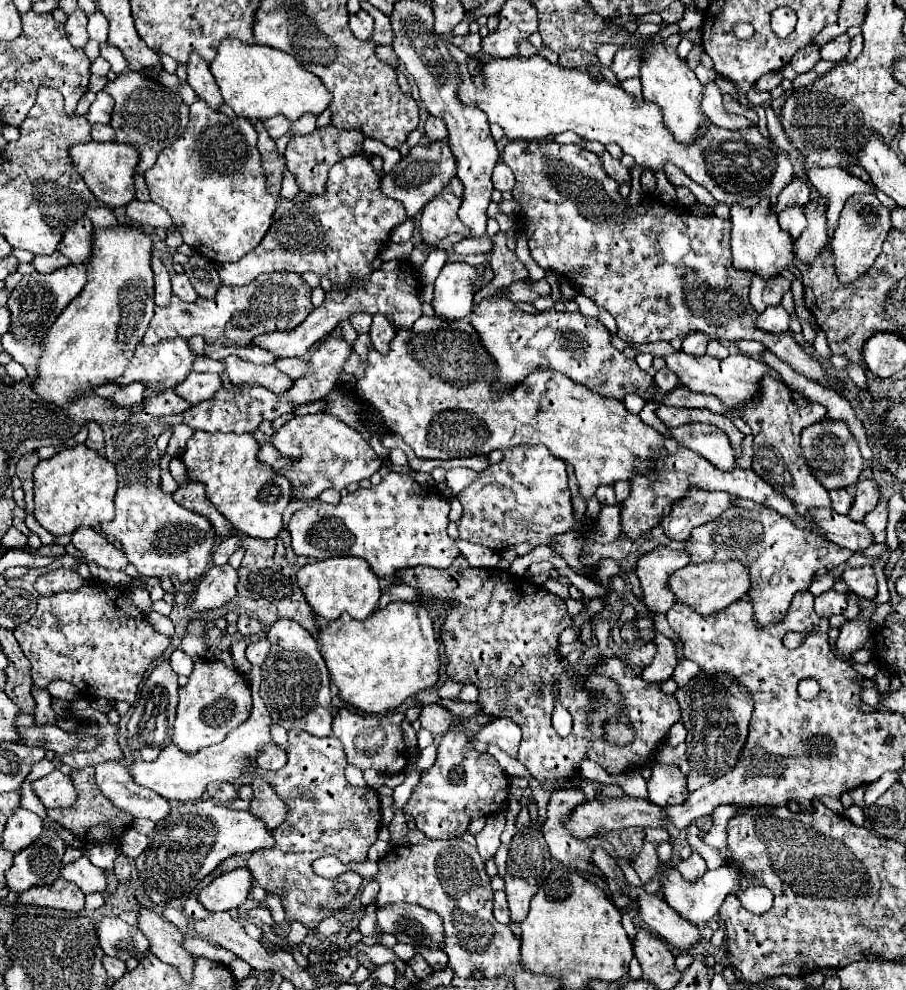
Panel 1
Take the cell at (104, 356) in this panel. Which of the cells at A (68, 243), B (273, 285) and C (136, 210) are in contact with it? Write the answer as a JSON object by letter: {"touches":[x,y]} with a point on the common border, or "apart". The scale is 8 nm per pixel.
{"A":{"touches":[91,247]},"B":{"touches":[148,325]},"C":{"touches":[139,226]}}

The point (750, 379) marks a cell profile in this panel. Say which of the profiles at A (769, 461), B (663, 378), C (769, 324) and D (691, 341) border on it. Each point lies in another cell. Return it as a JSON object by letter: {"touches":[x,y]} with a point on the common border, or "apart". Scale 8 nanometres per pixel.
{"A":{"touches":[758,387]},"B":{"touches":[674,374]},"C":"apart","D":{"touches":[692,354]}}

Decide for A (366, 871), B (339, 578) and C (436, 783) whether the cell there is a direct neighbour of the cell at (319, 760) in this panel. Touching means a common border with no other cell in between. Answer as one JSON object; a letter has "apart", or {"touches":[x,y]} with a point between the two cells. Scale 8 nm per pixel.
{"A":{"touches":[356,872]},"B":"apart","C":"apart"}

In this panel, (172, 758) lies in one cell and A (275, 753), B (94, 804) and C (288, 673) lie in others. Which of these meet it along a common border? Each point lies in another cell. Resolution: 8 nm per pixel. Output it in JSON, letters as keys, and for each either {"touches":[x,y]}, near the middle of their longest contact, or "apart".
{"A":{"touches":[259,753]},"B":"apart","C":{"touches":[262,698]}}

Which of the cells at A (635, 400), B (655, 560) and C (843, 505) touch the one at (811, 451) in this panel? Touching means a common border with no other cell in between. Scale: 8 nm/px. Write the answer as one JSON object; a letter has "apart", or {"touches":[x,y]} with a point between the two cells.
{"A":"apart","B":"apart","C":{"touches":[839,488]}}

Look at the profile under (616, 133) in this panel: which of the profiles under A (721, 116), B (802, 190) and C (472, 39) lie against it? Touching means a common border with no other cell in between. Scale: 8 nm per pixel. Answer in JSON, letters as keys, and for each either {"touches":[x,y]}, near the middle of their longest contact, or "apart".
{"A":{"touches":[727,128]},"B":{"touches":[783,188]},"C":{"touches":[460,48]}}

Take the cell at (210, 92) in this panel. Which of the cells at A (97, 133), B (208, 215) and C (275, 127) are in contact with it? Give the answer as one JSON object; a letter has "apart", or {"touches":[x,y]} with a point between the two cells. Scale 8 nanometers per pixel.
{"A":"apart","B":{"touches":[208,104]},"C":"apart"}

